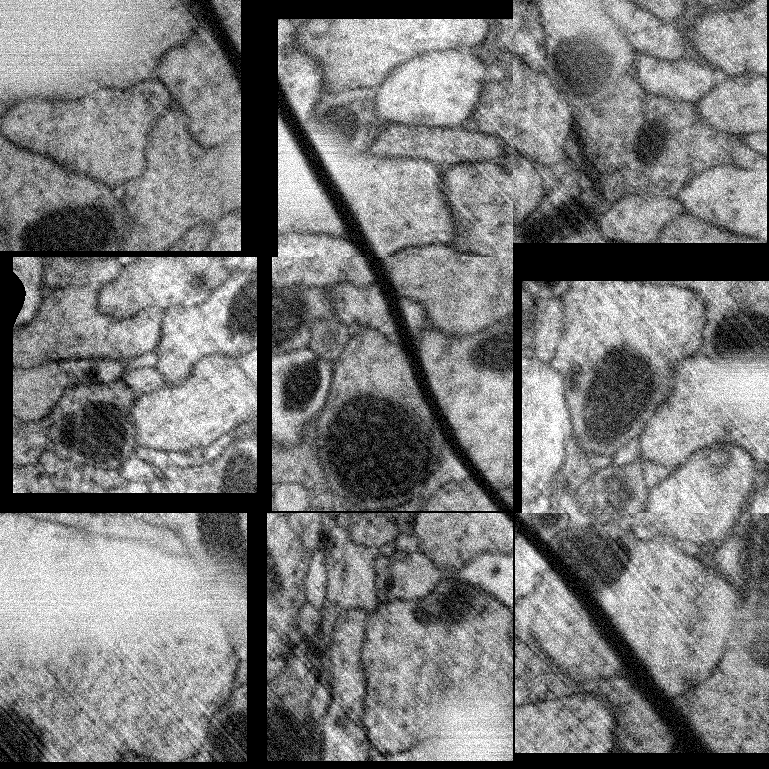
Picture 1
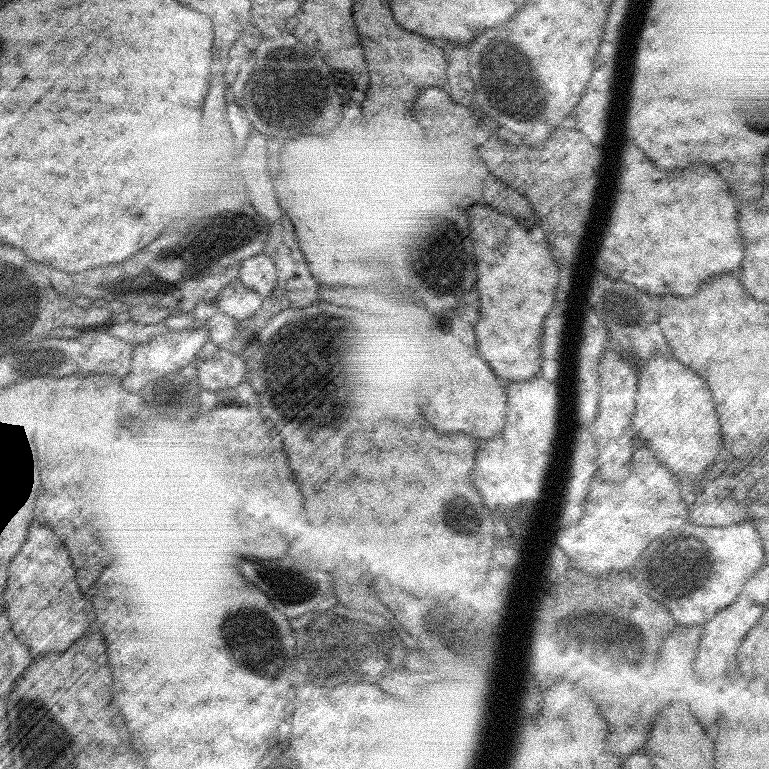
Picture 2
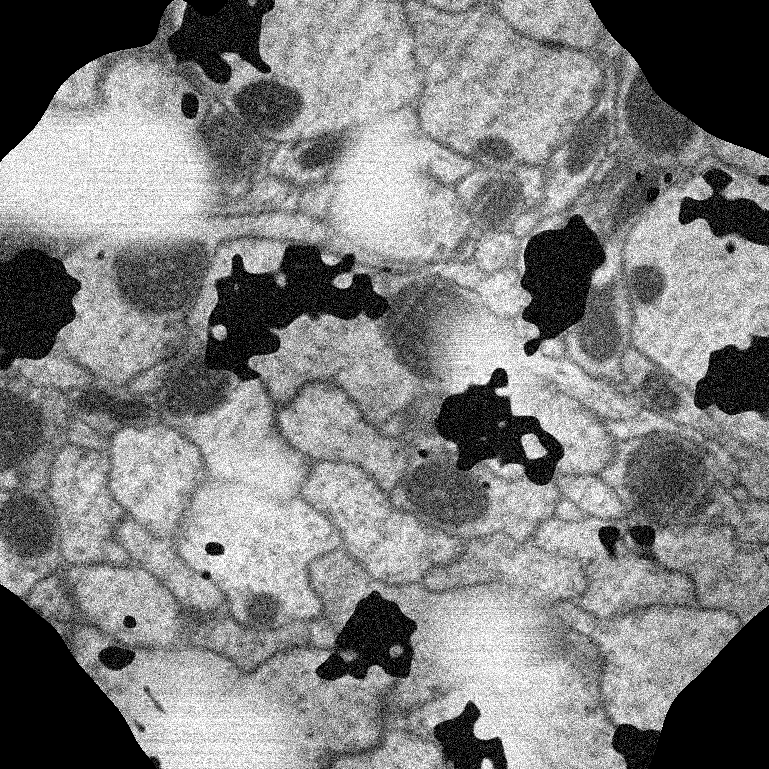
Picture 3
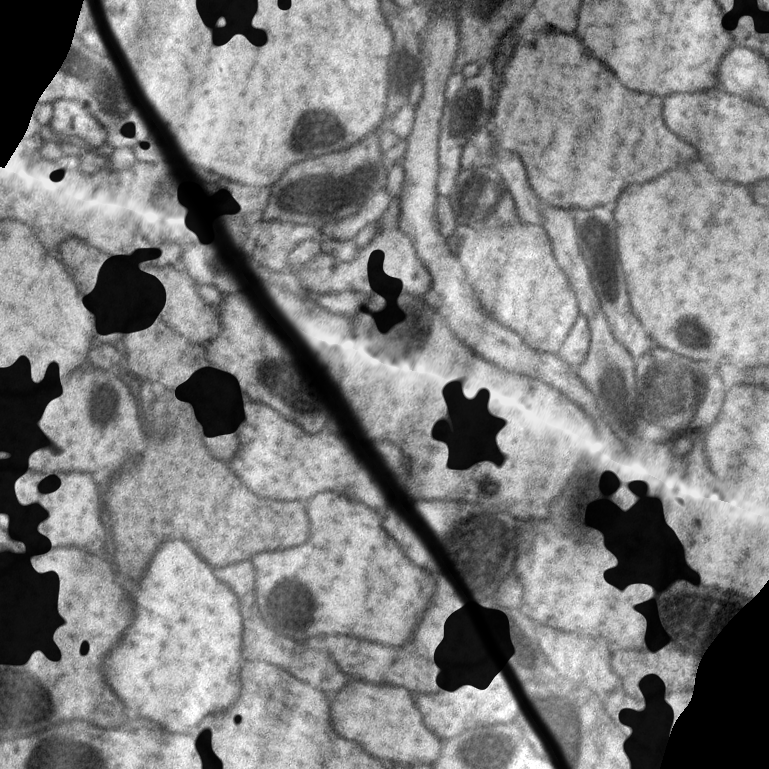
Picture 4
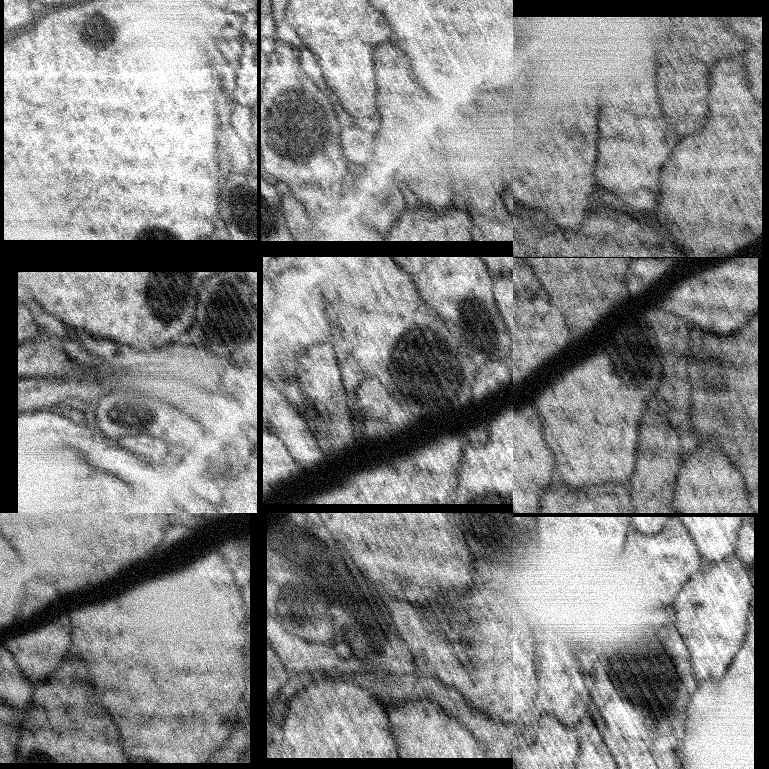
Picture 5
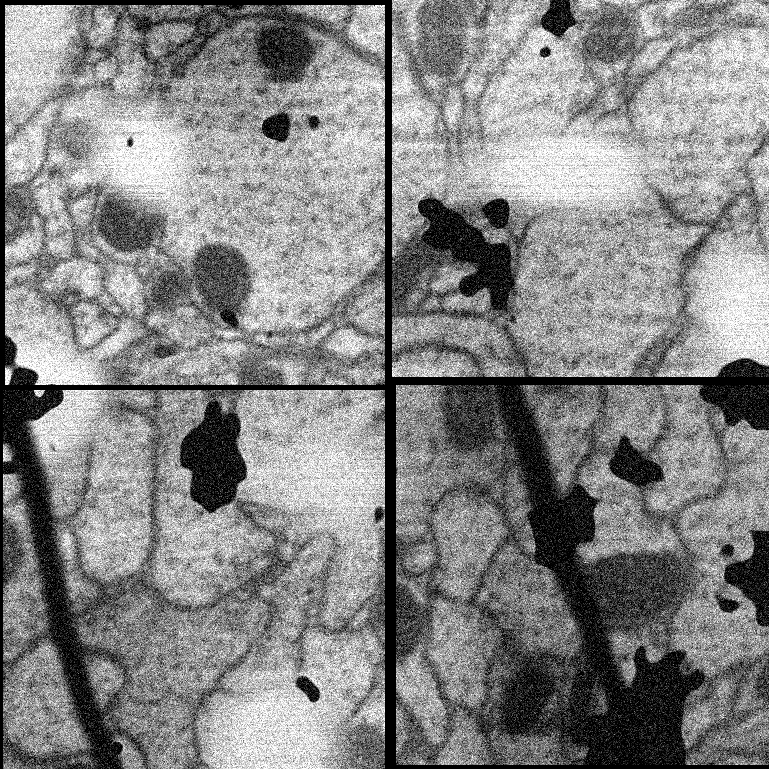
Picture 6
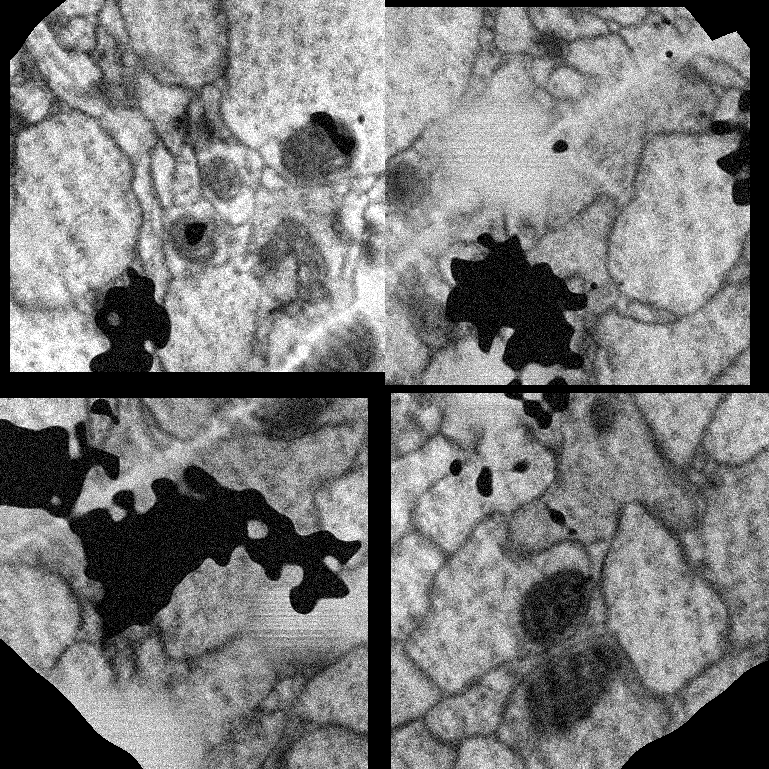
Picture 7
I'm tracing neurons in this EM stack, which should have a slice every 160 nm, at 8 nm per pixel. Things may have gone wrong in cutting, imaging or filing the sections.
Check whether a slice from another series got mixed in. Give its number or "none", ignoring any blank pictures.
none

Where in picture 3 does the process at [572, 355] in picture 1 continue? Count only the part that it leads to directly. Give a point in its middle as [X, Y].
[115, 305]

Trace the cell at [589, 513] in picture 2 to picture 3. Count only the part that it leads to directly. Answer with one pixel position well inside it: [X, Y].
[77, 489]

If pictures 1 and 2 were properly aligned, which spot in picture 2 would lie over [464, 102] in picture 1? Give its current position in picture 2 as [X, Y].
[659, 418]

